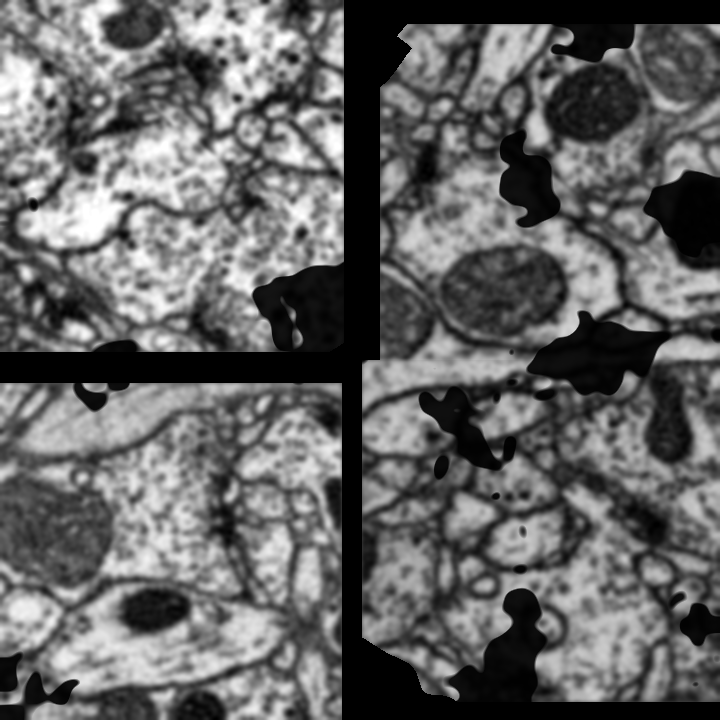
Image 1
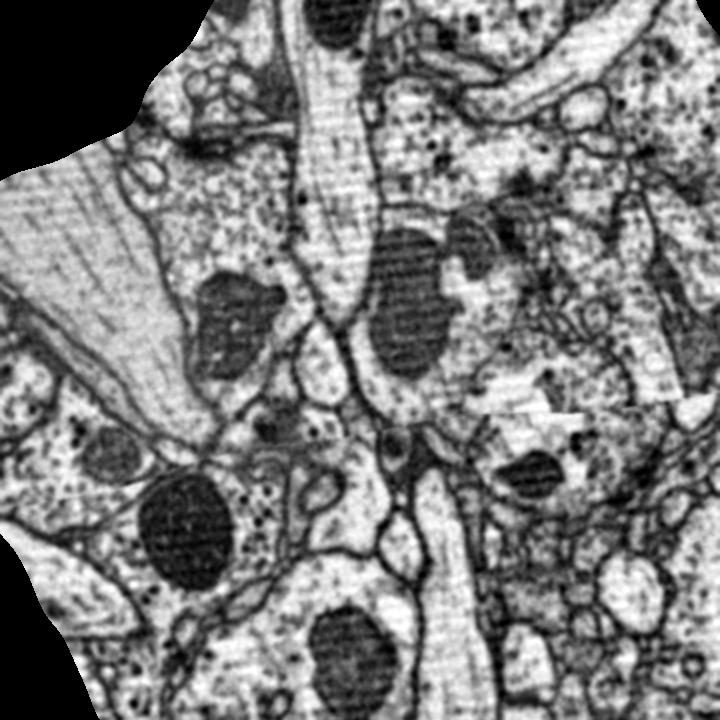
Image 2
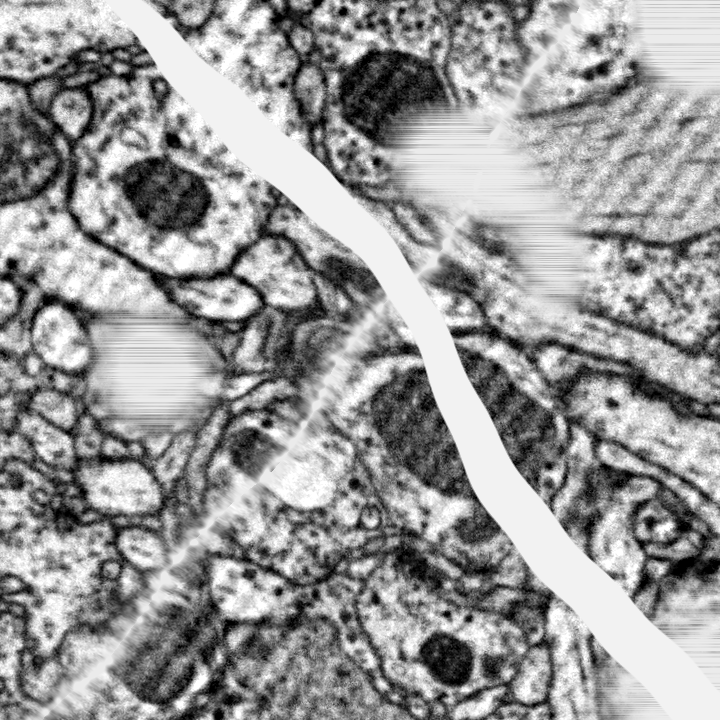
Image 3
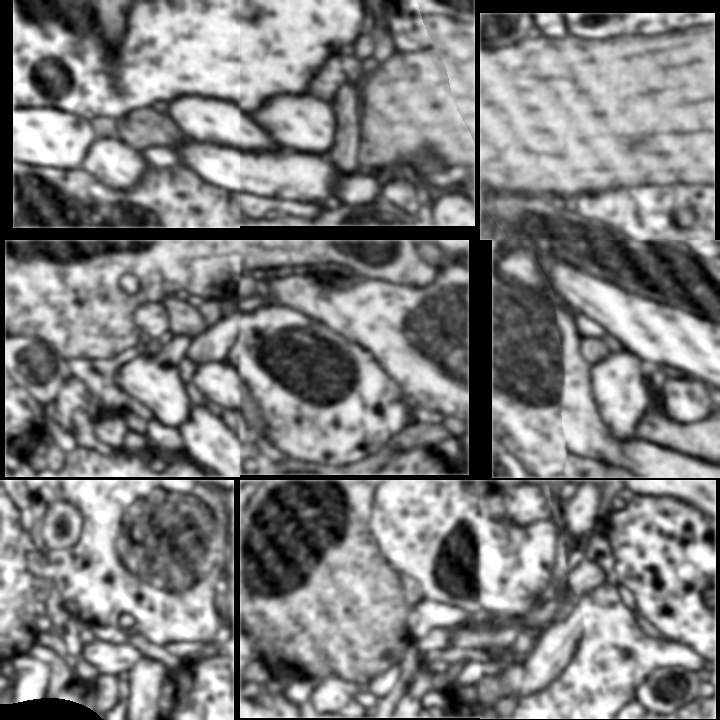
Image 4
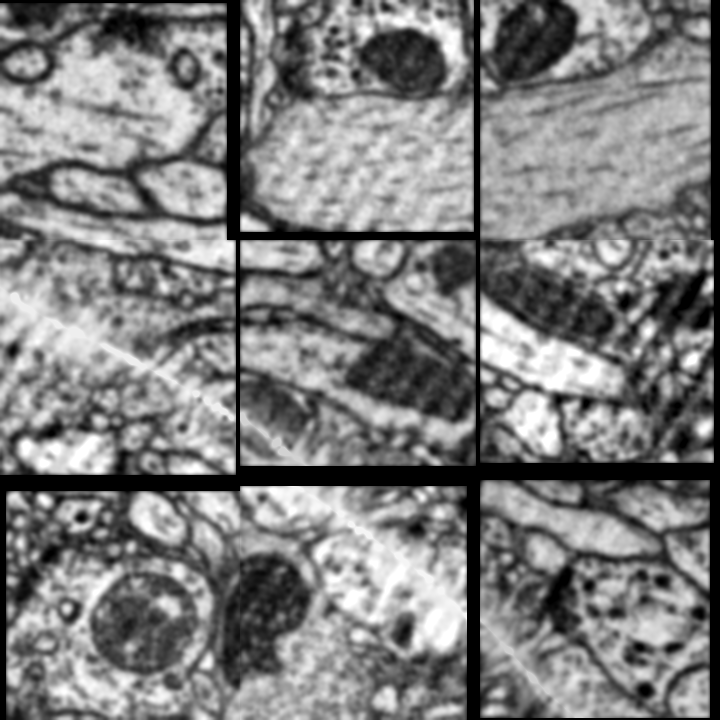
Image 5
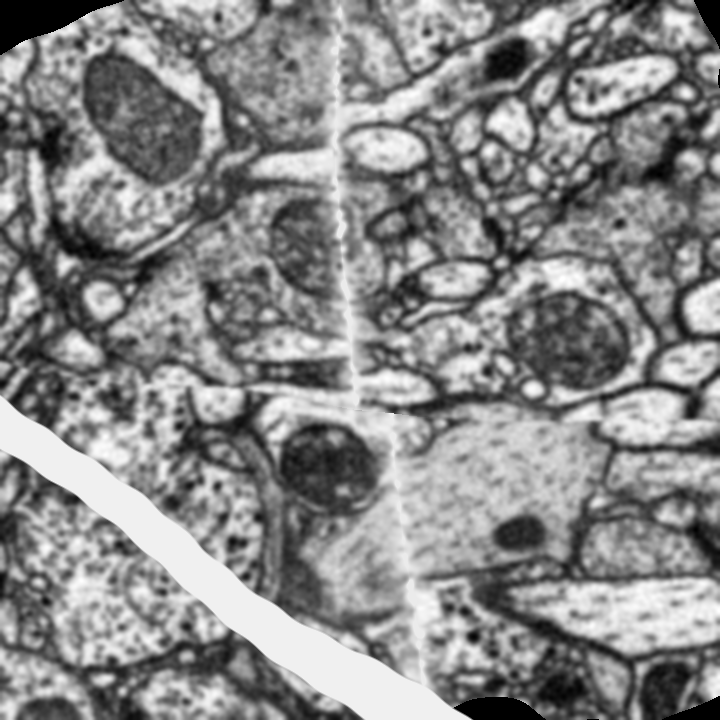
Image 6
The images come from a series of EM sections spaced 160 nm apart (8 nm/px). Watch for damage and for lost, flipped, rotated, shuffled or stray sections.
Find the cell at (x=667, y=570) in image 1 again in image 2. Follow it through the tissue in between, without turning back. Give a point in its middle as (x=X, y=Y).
(x=673, y=509)

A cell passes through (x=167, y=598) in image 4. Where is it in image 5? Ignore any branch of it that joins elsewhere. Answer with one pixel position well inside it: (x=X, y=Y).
(x=141, y=623)

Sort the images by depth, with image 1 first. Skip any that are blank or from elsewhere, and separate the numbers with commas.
1, 2, 3, 4, 5, 6

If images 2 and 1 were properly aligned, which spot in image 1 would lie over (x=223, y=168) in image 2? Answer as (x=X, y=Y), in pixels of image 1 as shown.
(x=212, y=522)

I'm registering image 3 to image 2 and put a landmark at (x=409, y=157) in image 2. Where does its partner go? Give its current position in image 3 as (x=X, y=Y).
(x=610, y=494)

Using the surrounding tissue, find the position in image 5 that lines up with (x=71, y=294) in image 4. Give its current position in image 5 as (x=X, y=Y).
(x=14, y=383)

